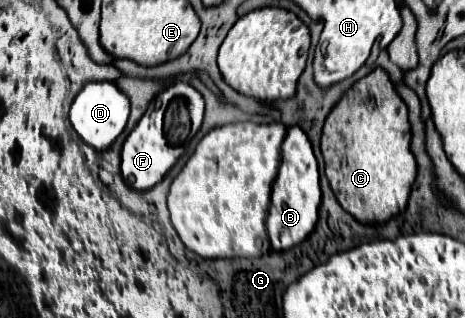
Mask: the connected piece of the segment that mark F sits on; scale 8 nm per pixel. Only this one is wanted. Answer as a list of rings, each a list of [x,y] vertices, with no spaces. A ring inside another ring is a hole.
[[[151,107],[147,111],[147,117],[145,115],[141,117],[141,121],[133,127],[133,131],[127,135],[127,139],[123,143],[123,149],[121,149],[121,175],[123,175],[123,181],[131,189],[147,191],[163,179],[163,175],[175,165],[175,161],[181,157],[181,153],[183,153],[181,145],[171,145],[165,139],[163,113],[159,113],[159,109],[155,109],[155,107]]]

